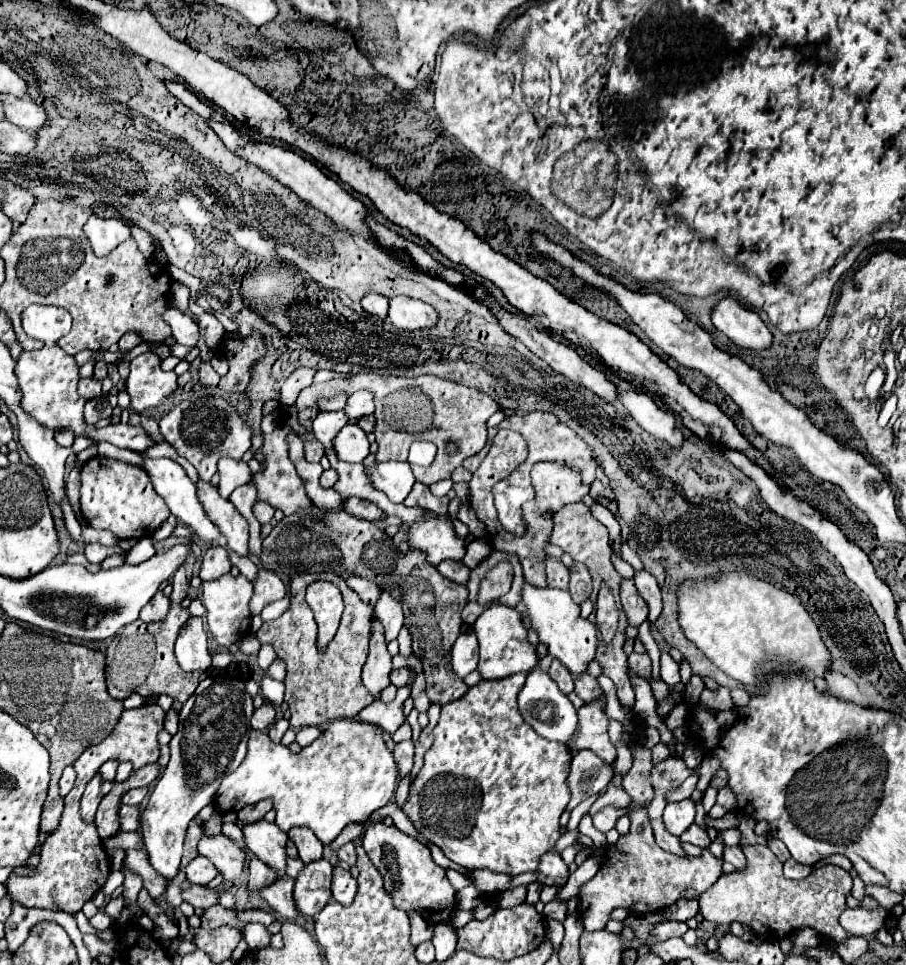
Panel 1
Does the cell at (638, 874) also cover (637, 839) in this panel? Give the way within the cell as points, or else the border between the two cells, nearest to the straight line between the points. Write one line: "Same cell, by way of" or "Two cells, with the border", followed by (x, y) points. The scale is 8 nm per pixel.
Same cell, by way of (639, 857)

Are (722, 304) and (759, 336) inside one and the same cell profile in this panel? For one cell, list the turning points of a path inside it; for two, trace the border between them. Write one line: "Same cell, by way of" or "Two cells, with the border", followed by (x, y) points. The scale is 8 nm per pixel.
Same cell, by way of (747, 334)

